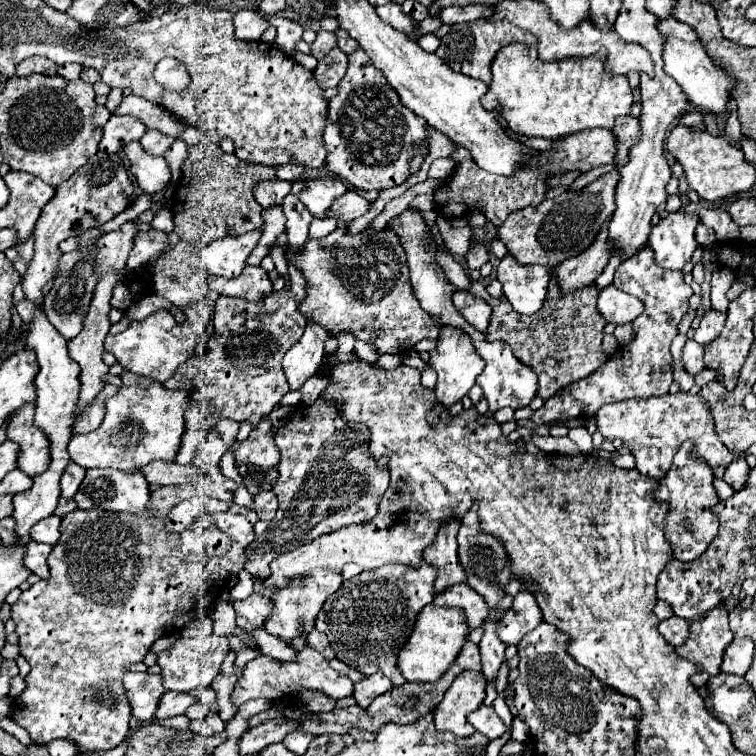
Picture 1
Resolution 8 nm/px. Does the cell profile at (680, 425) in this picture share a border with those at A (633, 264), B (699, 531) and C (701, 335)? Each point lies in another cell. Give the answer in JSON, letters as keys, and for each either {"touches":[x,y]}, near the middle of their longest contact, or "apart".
{"A":{"touches":[630,398]},"B":{"touches":[693,453]},"C":"apart"}

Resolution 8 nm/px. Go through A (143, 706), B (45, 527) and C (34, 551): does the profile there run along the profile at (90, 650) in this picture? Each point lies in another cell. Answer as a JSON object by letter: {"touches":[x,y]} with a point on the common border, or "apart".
{"A":{"touches":[126,694]},"B":{"touches":[60,533]},"C":{"touches":[48,565]}}

